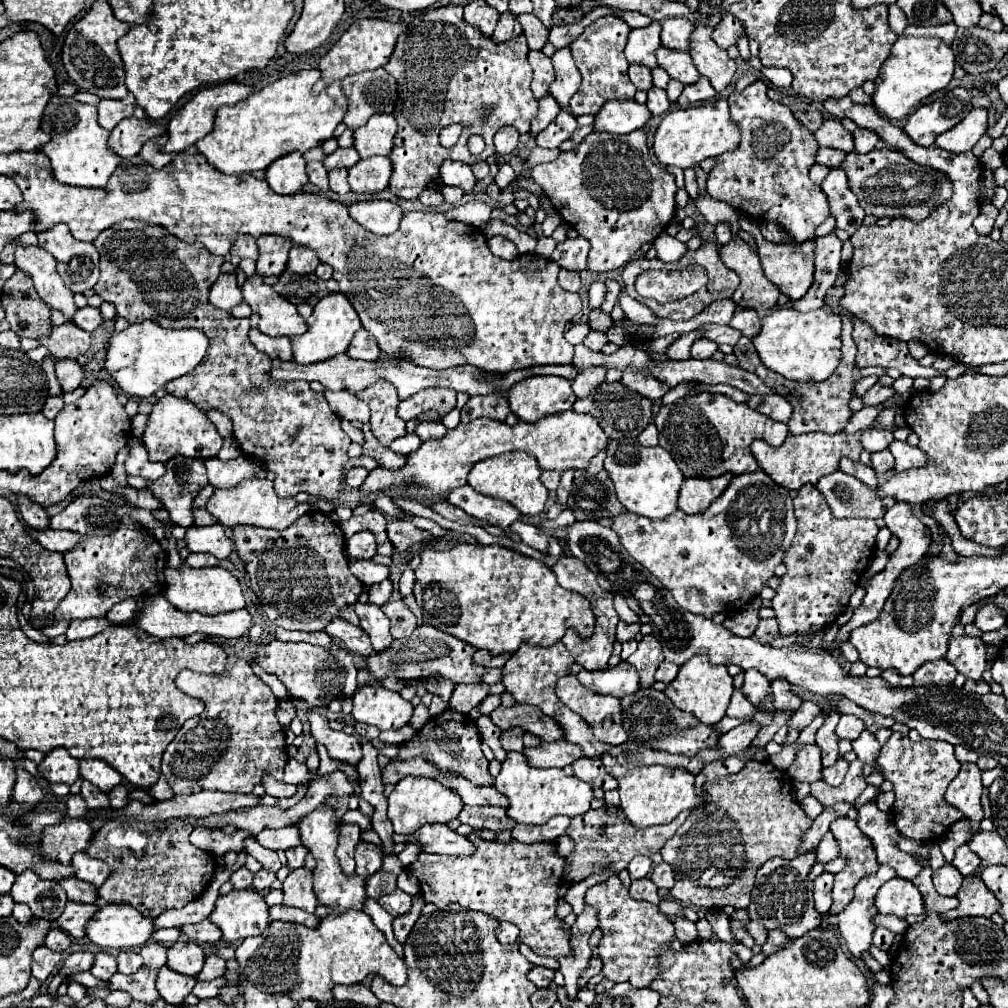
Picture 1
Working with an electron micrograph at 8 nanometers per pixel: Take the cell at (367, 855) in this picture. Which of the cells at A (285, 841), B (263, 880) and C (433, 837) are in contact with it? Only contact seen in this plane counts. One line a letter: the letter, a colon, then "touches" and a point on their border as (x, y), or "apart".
A: apart
B: apart
C: apart

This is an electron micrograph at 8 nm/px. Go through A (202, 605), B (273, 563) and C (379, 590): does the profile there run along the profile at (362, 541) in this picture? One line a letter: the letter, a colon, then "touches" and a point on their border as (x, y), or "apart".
A: apart
B: touches (344, 552)
C: apart

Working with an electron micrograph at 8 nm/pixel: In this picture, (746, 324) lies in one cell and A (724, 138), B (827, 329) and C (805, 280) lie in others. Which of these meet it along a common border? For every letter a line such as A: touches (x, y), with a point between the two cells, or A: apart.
A: apart
B: touches (759, 328)
C: apart

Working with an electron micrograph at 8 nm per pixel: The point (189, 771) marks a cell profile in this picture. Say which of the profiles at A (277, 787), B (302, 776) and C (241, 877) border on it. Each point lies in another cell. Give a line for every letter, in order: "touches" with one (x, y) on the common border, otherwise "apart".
A: touches (271, 775)
B: touches (283, 769)
C: apart

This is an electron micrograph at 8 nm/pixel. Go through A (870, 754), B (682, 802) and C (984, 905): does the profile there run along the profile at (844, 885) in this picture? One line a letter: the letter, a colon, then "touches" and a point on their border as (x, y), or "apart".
A: apart
B: apart
C: apart

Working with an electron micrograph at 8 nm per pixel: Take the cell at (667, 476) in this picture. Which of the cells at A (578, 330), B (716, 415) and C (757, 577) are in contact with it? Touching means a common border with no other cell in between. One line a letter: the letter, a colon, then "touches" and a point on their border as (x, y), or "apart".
A: apart
B: touches (672, 459)
C: touches (651, 517)

